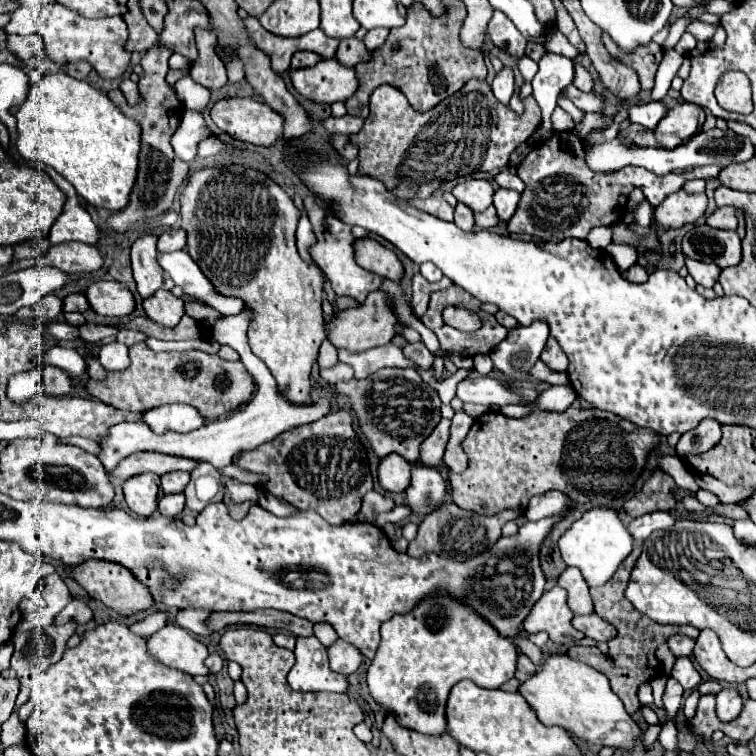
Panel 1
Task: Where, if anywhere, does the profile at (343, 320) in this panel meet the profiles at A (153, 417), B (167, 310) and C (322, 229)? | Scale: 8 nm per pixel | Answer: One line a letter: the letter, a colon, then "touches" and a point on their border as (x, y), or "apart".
A: apart
B: apart
C: touches (369, 294)

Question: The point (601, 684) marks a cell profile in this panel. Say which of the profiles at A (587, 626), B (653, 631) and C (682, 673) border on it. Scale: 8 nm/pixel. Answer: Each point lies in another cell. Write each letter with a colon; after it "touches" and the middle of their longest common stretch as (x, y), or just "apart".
A: apart
B: touches (603, 675)
C: apart

